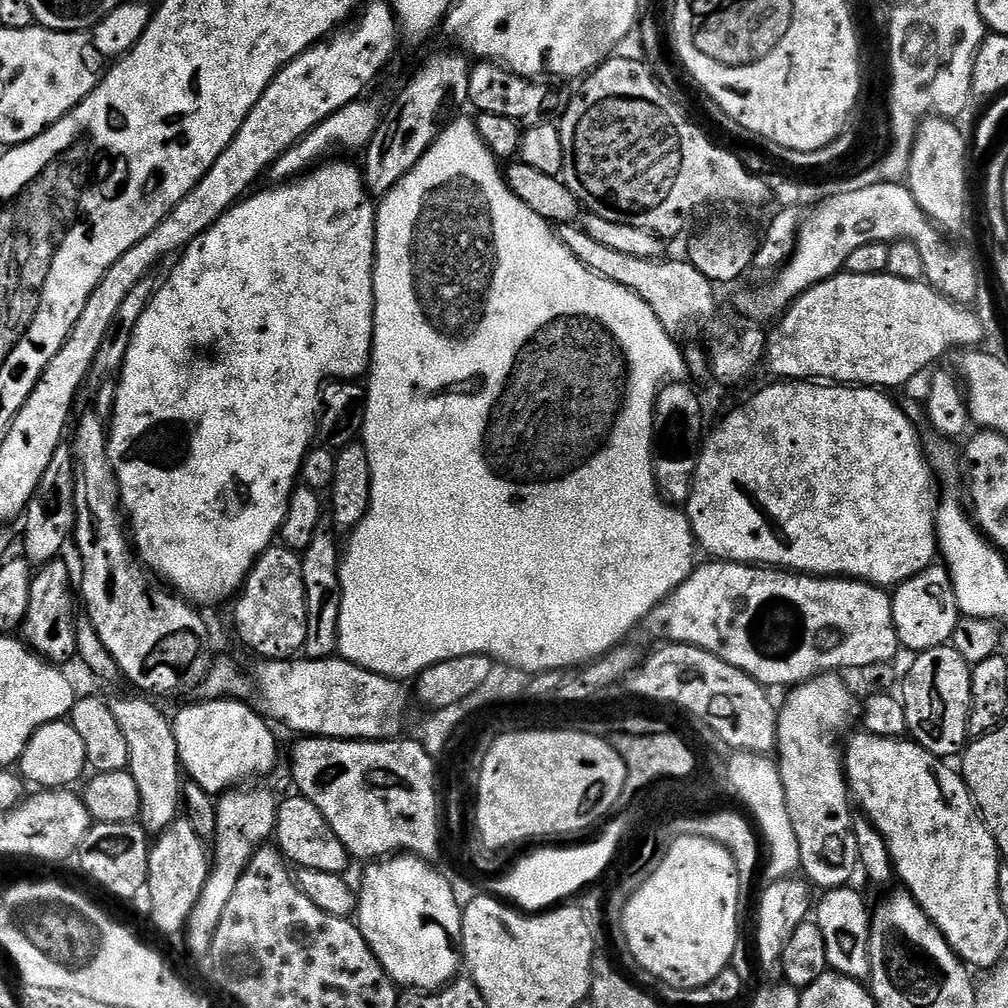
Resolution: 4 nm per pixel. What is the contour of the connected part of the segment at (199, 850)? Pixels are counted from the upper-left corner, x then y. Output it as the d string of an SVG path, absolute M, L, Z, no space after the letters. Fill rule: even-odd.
M178 818L165 832L155 837L154 843L149 847L146 897L148 896L148 904L152 907L153 926L168 936L174 935L175 932L180 934L185 931L191 911L194 910L202 894L210 869L210 852L207 847L204 849L204 846L206 846L206 840L194 832L191 822L187 818Z

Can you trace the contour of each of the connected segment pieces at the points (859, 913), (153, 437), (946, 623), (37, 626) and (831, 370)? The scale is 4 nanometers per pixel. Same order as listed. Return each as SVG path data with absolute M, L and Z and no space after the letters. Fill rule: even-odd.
M852 886L829 888L824 896L815 901L814 923L822 930L822 942L826 942L828 968L833 973L849 976L851 980L867 981L872 974L870 944L872 926L870 912L864 906L864 900L852 889Z
M332 158L327 162L321 163L307 174L287 181L283 186L272 186L276 188L268 188L265 192L253 191L247 198L233 204L228 211L222 214L222 218L218 218L218 222L214 222L193 244L189 244L187 248L183 249L182 255L179 257L181 260L177 262L176 269L169 274L168 281L161 288L159 285L153 291L152 301L146 306L142 318L138 318L138 326L134 326L134 334L130 338L130 350L122 353L124 364L121 363L119 365L120 385L117 388L117 396L114 398L113 412L110 417L110 427L108 428L108 457L114 466L116 481L120 483L120 502L123 511L126 513L127 523L130 525L130 539L136 549L136 555L146 558L147 567L161 581L167 582L185 600L196 606L201 606L200 604L220 604L223 600L228 599L228 601L231 601L239 593L240 587L244 585L244 578L254 566L256 559L267 548L273 547L282 522L288 513L288 503L292 497L292 489L297 487L302 462L318 436L318 417L322 403L322 389L325 387L326 381L329 378L335 378L340 382L355 381L360 378L356 376L362 375L361 377L363 377L369 371L372 362L372 335L376 329L376 299L374 298L372 269L376 267L377 205L364 184L364 174L361 165L359 163L351 164L348 160L336 159ZM236 484L241 484L244 487L244 504L240 504L240 496L236 493Z
M933 566L922 570L914 578L896 585L891 598L894 626L905 649L919 654L931 648L943 648L951 641L961 614L958 598L954 598L954 582L947 568Z
M57 558L55 560L52 560L48 564L42 564L39 565L35 569L34 575L32 577L32 581L30 582L30 606L26 610L26 618L24 619L24 623L22 625L22 639L25 644L28 645L29 648L32 649L32 651L37 652L39 656L44 657L45 660L48 661L49 664L55 664L57 666L64 666L64 663L67 662L68 659L75 657L77 655L76 653L76 625L78 623L78 616L75 616L76 608L74 605L72 605L72 592L74 596L74 588L72 585L72 588L68 583L70 583L72 580L74 580L74 576L71 576L70 573L68 573L68 564L66 561L64 561L64 558Z
M846 270L823 280L821 284L815 284L809 292L804 292L792 303L792 307L779 317L777 326L768 336L768 351L766 353L766 368L773 372L773 377L779 378L784 382L831 382L836 386L871 386L881 390L893 390L900 388L903 384L908 384L923 368L931 369L935 360L940 360L951 348L955 350L972 350L977 346L983 345L986 335L983 330L982 322L977 313L971 307L956 304L948 300L943 294L937 292L931 284L924 280L903 280L894 278L887 274L883 276L867 276L866 274L850 274Z

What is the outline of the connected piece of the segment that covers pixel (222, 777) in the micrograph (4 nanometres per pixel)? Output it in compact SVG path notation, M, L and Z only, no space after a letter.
M231 698L201 699L199 703L188 704L177 716L171 717L180 766L189 781L208 793L223 794L251 781L251 776L268 776L275 770L273 725L251 703Z

